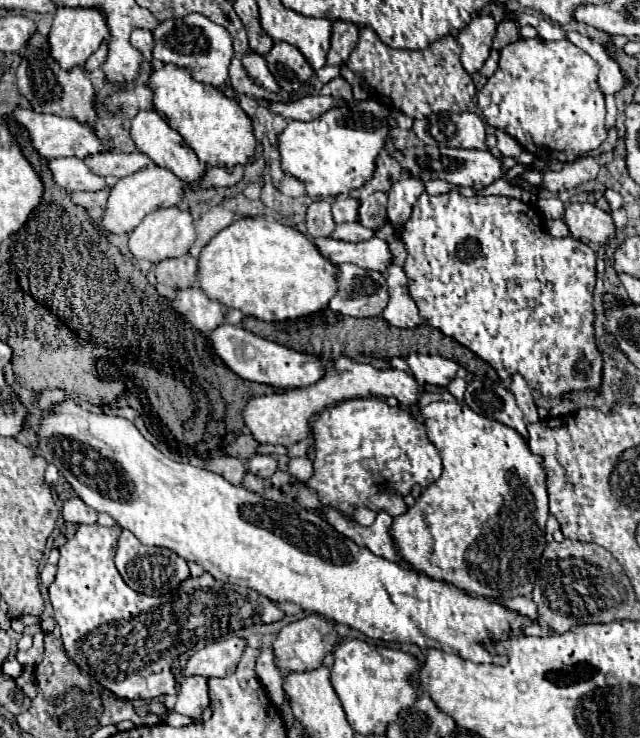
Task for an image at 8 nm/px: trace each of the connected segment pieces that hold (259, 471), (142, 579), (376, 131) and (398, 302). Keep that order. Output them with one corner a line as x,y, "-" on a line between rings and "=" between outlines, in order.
256,454
248,460
248,470
260,478
270,478
278,468
278,460
270,454
=
122,530
118,544
116,544
116,556
114,556
116,568
120,572
120,576
124,578
124,582
142,594
150,594
150,596
162,596
168,594
170,590
178,588
182,580
186,580
190,576
188,572
188,564
186,560
182,560
180,556
176,556
172,550
168,548
158,548
158,546
144,546
140,544
140,540
136,540
136,536
130,530
=
376,100
332,108
312,122
292,120
278,138
282,170
304,182
306,194
312,200
336,198
372,178
374,160
388,138
388,130
394,126
392,110
=
390,264
384,272
386,284
388,284
388,306
382,310
380,318
384,318
392,326
418,326
420,324
420,314
416,310
416,304
412,298
408,298
408,288
406,288
406,276
400,266

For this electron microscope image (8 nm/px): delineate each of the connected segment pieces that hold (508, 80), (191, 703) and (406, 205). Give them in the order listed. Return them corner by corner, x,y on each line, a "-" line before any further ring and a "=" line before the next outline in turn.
520,38
500,50
500,62
498,70
488,78
484,88
478,92
478,108
482,110
486,122
510,134
518,140
518,144
532,152
538,160
552,160
552,162
574,162
580,156
590,154
592,150
600,148
600,144
606,140
608,130
604,124
606,106
604,106
604,94
598,86
598,72
600,64
574,46
568,40
558,42
546,42
540,38
=
200,676
184,678
174,710
184,716
190,716
194,720
200,720
200,716
208,708
208,704
210,704
210,700
208,700
206,678
200,678
=
400,178
394,182
388,192
388,220
392,224
404,224
422,192
424,184
416,178

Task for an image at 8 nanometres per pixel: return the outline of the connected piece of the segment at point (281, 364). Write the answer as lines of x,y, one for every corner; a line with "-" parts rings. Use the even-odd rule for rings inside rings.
220,324
216,330
212,330
210,342
212,342
216,356
234,374
238,374
240,378
250,380
250,382
268,384
274,388
300,388
300,386
310,386
312,382
318,382
324,376
324,368
316,356
294,352
286,346
264,340
264,338
260,338
240,326

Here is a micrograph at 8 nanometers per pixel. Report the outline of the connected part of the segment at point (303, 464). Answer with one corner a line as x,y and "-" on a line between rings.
292,458
292,460
288,462
288,472
290,472
292,476
296,476
298,480
306,482
306,480
312,476
312,464
310,464
308,458

